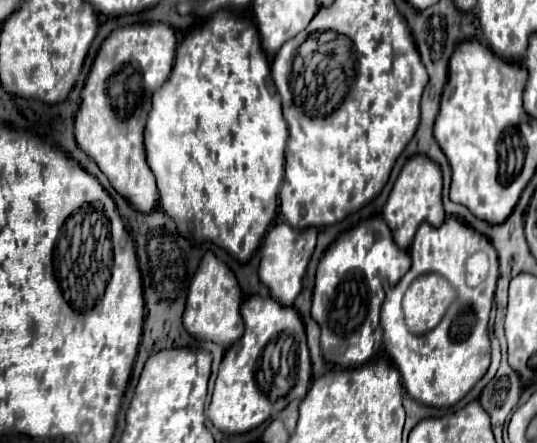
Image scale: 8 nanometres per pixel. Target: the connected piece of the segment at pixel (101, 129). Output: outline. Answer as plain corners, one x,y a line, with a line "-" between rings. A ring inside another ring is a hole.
135,24
117,28
101,46
75,116
75,142
97,162
113,188
141,214
157,208
157,184
145,160
143,130
153,92
167,80
175,60
175,30
167,24

